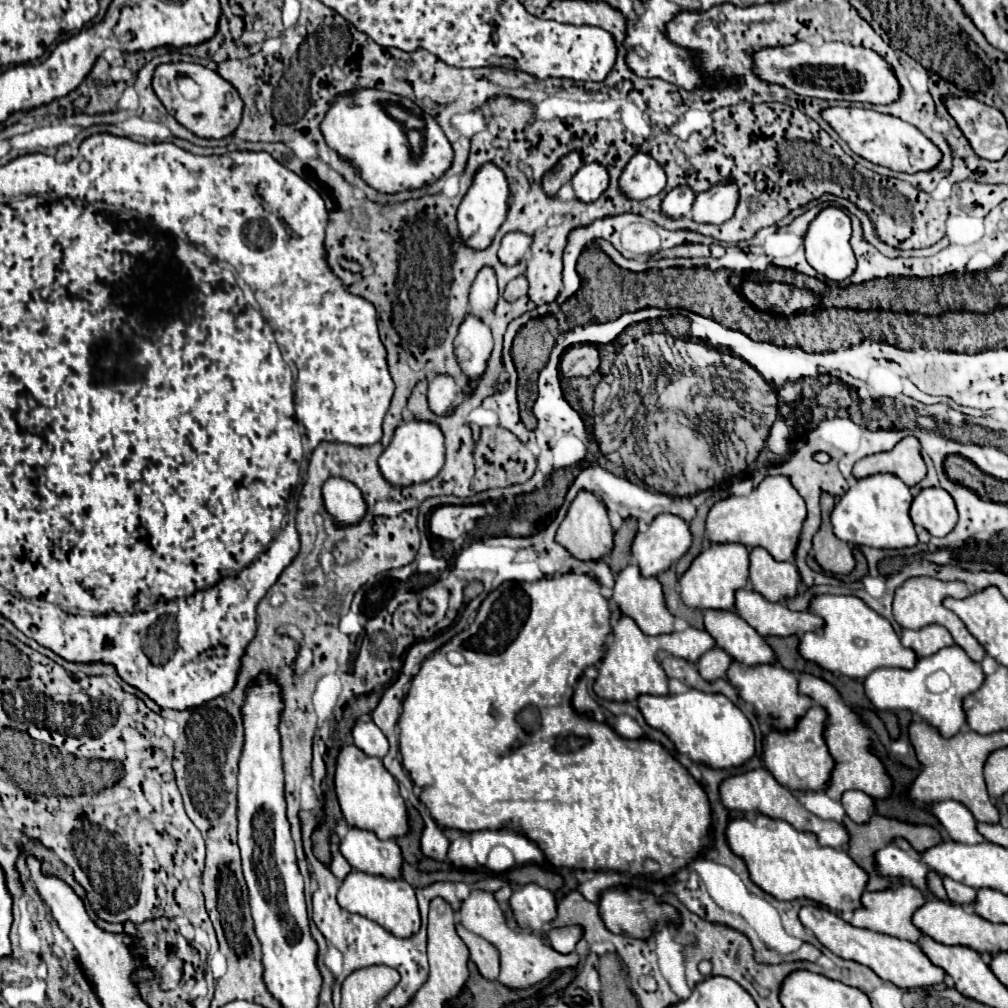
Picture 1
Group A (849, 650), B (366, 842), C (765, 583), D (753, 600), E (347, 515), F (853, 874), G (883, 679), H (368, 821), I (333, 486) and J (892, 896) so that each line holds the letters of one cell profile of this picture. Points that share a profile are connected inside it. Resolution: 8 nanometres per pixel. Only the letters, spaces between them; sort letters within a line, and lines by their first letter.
A
B
C
D
E I
F
G
H
J

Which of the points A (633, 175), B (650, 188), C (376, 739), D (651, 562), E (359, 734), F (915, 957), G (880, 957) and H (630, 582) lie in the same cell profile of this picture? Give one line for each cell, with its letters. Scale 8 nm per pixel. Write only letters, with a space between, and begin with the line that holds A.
A B
C E
D
F G
H

